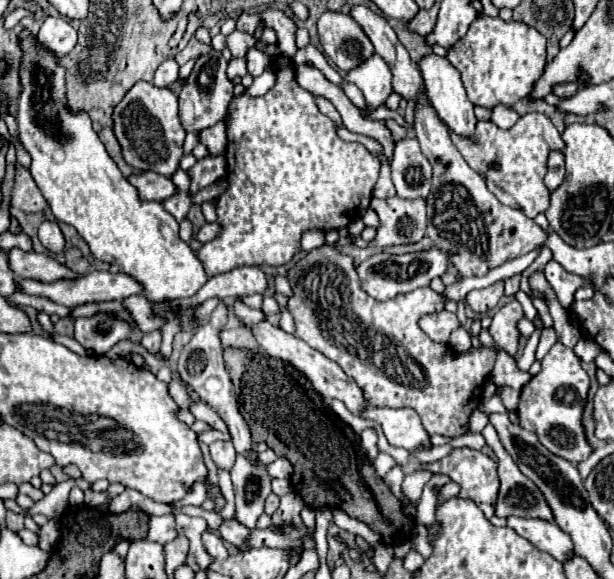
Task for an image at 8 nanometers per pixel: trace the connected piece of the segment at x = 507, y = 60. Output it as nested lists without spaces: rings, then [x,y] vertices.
[[[484,16],[474,20],[468,34],[448,48],[446,60],[460,72],[472,104],[488,110],[496,106],[512,108],[530,94],[532,84],[542,76],[546,66],[546,40],[528,24]]]

